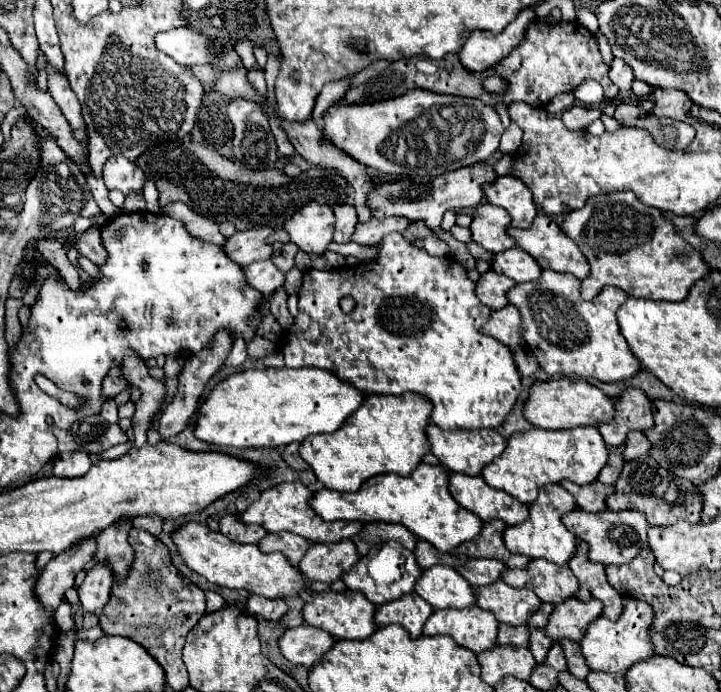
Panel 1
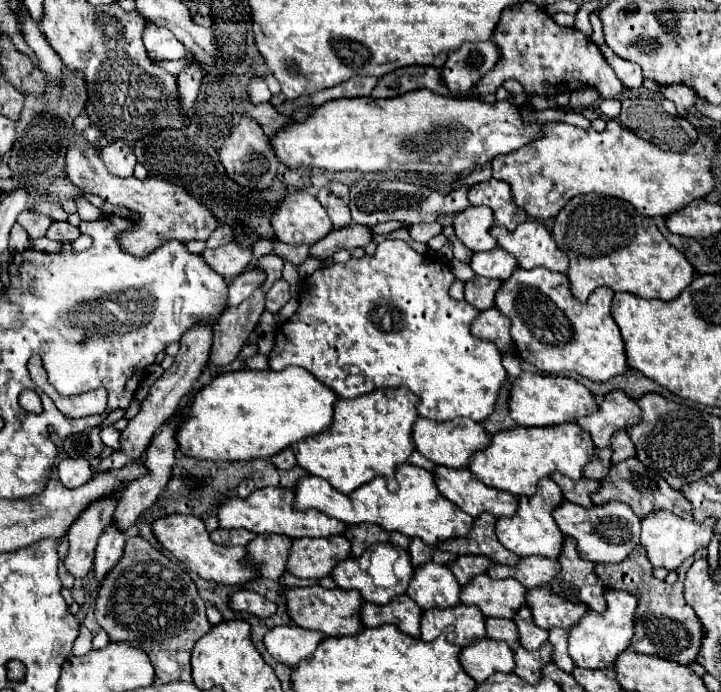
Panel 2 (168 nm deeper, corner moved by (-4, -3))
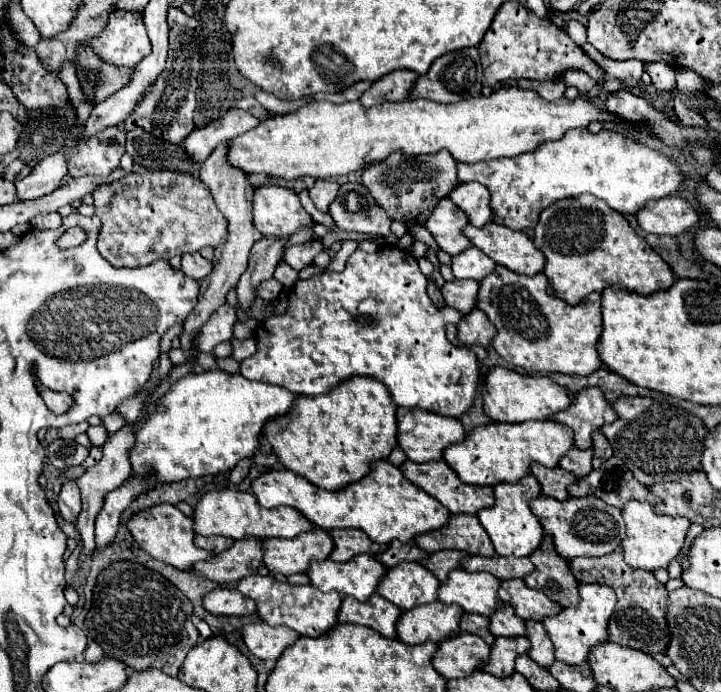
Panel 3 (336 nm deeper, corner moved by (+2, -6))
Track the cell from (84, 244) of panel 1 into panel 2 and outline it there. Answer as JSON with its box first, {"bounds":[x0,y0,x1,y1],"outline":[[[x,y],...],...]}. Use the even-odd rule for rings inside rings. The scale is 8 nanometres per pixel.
{"bounds":[47,221,79,243],"outline":[[[53,221],[47,229],[47,239],[57,243],[73,243],[75,237],[79,237],[79,231],[69,221]]]}

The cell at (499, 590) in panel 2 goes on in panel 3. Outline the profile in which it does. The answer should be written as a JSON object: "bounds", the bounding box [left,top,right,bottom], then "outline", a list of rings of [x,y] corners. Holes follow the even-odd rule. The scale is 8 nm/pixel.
{"bounds":[439,568,501,616],"outline":[[[461,568],[441,584],[439,600],[445,604],[459,604],[469,614],[491,616],[497,610],[499,596],[497,590],[501,580],[489,572],[469,574]]]}

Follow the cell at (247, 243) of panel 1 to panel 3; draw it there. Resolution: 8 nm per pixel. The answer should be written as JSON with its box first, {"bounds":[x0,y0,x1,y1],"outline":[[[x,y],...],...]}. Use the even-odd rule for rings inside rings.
{"bounds":[181,252,213,280],"outline":[[[195,252],[195,254],[185,254],[185,256],[183,256],[183,262],[181,262],[181,270],[183,270],[187,276],[195,278],[195,280],[203,280],[203,278],[209,276],[209,272],[213,270],[213,262],[207,260],[207,258],[203,258],[199,252]]]}

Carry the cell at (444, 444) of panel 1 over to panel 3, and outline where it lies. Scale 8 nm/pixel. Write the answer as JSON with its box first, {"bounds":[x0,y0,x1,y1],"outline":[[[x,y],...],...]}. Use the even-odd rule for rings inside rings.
{"bounds":[397,412,465,462],"outline":[[[413,412],[415,428],[411,432],[399,432],[397,440],[411,462],[443,460],[447,446],[465,440],[465,428],[459,420],[449,420],[431,412]]]}

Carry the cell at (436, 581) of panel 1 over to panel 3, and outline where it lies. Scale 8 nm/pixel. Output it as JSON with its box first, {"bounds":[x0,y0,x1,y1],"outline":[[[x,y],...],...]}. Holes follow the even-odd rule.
{"bounds":[377,562,441,610],"outline":[[[405,562],[387,570],[387,576],[379,584],[377,592],[401,610],[411,610],[421,604],[437,602],[439,586],[441,582],[425,566]]]}

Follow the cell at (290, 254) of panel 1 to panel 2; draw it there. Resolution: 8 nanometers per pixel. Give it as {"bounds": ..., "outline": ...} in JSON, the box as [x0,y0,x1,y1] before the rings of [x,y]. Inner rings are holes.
{"bounds":[267,279,289,313],"outline":[[[279,279],[267,293],[267,307],[271,313],[277,313],[287,301],[289,301],[289,285],[285,279]]]}

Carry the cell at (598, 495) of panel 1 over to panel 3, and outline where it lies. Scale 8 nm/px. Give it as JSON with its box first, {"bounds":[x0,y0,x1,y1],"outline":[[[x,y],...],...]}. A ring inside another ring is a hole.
{"bounds":[531,464,577,500],"outline":[[[531,464],[531,474],[541,484],[541,492],[545,496],[551,496],[555,500],[569,500],[567,486],[571,486],[577,478],[571,472],[565,472],[563,468],[545,468],[541,464]]]}

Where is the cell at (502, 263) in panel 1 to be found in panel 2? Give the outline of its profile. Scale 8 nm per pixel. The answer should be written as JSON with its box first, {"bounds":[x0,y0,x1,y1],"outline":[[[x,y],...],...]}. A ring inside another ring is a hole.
{"bounds":[469,247,517,281],"outline":[[[495,247],[491,251],[473,253],[469,265],[475,271],[475,275],[479,275],[479,277],[489,277],[489,279],[505,281],[513,273],[513,269],[517,267],[517,261],[505,249]]]}

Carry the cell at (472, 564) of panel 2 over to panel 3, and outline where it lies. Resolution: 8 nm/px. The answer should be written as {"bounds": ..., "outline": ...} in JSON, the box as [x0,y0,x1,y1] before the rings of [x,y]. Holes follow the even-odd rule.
{"bounds":[423,550,469,584],"outline":[[[441,550],[441,552],[435,552],[431,556],[427,556],[423,560],[423,564],[439,578],[441,584],[447,582],[451,570],[457,570],[461,568],[461,562],[467,560],[469,554],[467,552],[457,552],[457,550]]]}

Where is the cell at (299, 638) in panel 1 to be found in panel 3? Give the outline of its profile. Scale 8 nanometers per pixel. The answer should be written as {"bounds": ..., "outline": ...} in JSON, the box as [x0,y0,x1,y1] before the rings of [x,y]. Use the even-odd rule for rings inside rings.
{"bounds":[243,624,299,662],"outline":[[[247,624],[243,628],[243,640],[249,652],[265,662],[277,662],[281,654],[299,640],[299,634],[287,626],[269,626],[261,624]]]}

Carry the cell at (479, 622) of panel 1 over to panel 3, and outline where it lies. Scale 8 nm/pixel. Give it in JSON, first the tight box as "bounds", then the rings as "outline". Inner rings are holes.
{"bounds":[399,602,463,644],"outline":[[[443,602],[405,610],[399,618],[399,638],[405,644],[423,644],[427,640],[439,644],[461,634],[461,616],[463,610],[459,606],[447,606]]]}

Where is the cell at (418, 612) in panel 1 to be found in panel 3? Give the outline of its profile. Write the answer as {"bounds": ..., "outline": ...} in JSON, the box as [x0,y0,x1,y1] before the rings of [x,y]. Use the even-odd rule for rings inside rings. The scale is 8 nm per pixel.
{"bounds":[339,594,401,638],"outline":[[[373,594],[369,602],[353,600],[351,596],[343,598],[339,610],[341,624],[363,624],[377,630],[385,638],[397,638],[397,620],[401,616],[401,608],[393,606],[389,600]]]}

